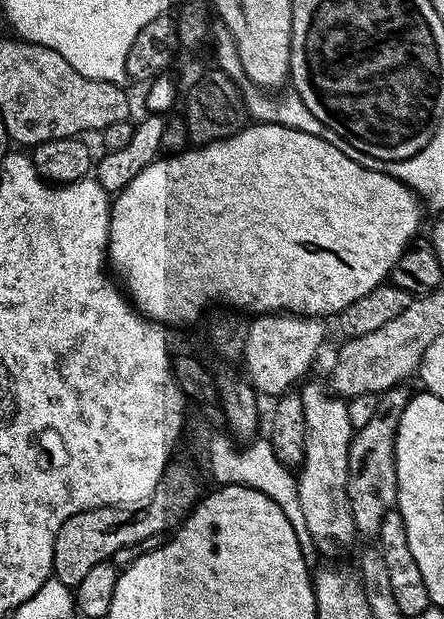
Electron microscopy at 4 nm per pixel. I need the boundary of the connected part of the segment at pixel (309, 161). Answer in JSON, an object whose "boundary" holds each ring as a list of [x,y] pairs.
{"boundary":[[[277,124],[266,126],[247,125],[239,134],[224,142],[211,142],[209,146],[190,148],[185,153],[153,162],[128,188],[113,199],[110,211],[110,248],[108,258],[118,265],[117,277],[129,301],[141,317],[163,327],[190,326],[202,318],[209,306],[223,302],[224,307],[250,316],[297,316],[330,320],[342,315],[358,300],[383,285],[393,275],[398,263],[408,254],[414,237],[422,226],[423,203],[413,190],[387,174],[364,168],[356,159],[325,137],[308,136],[299,130]]]}

